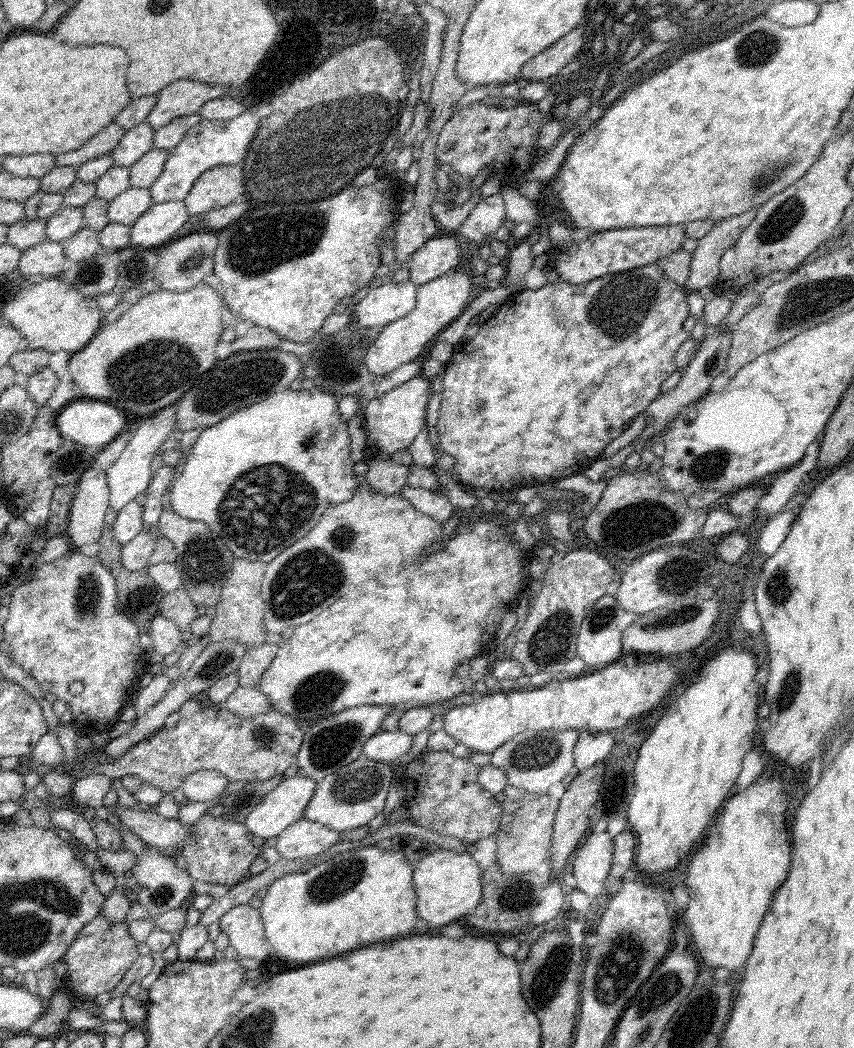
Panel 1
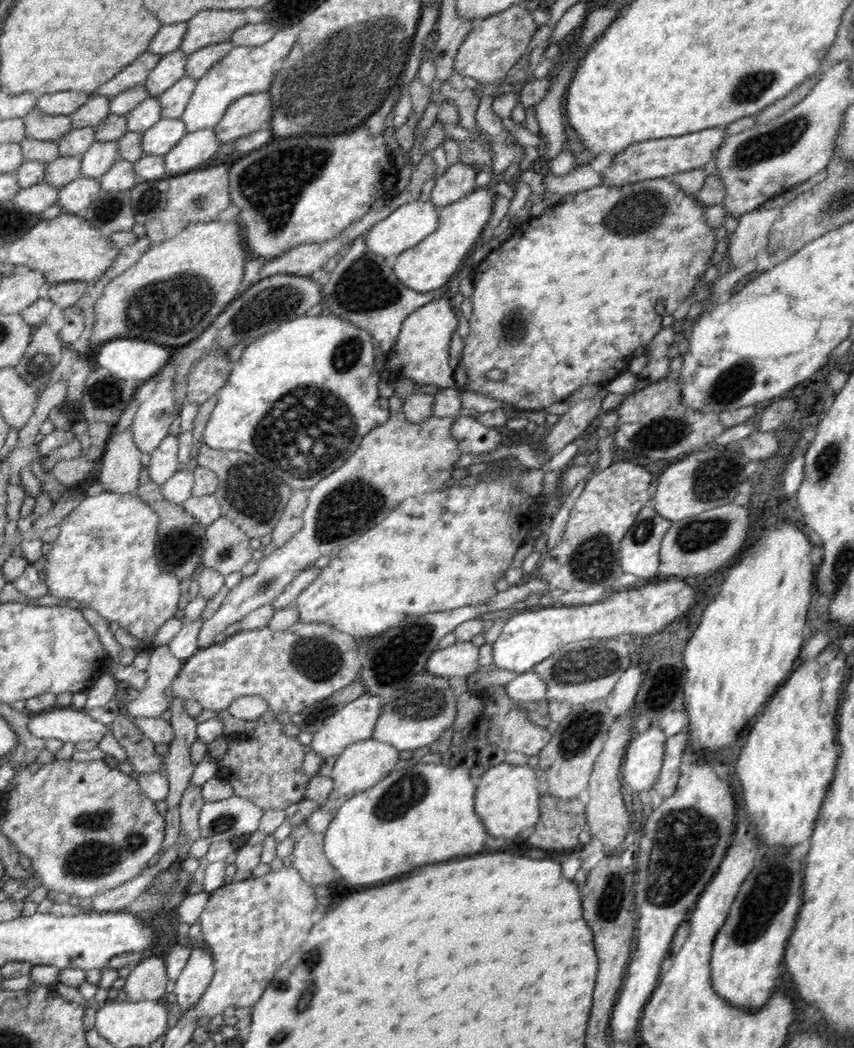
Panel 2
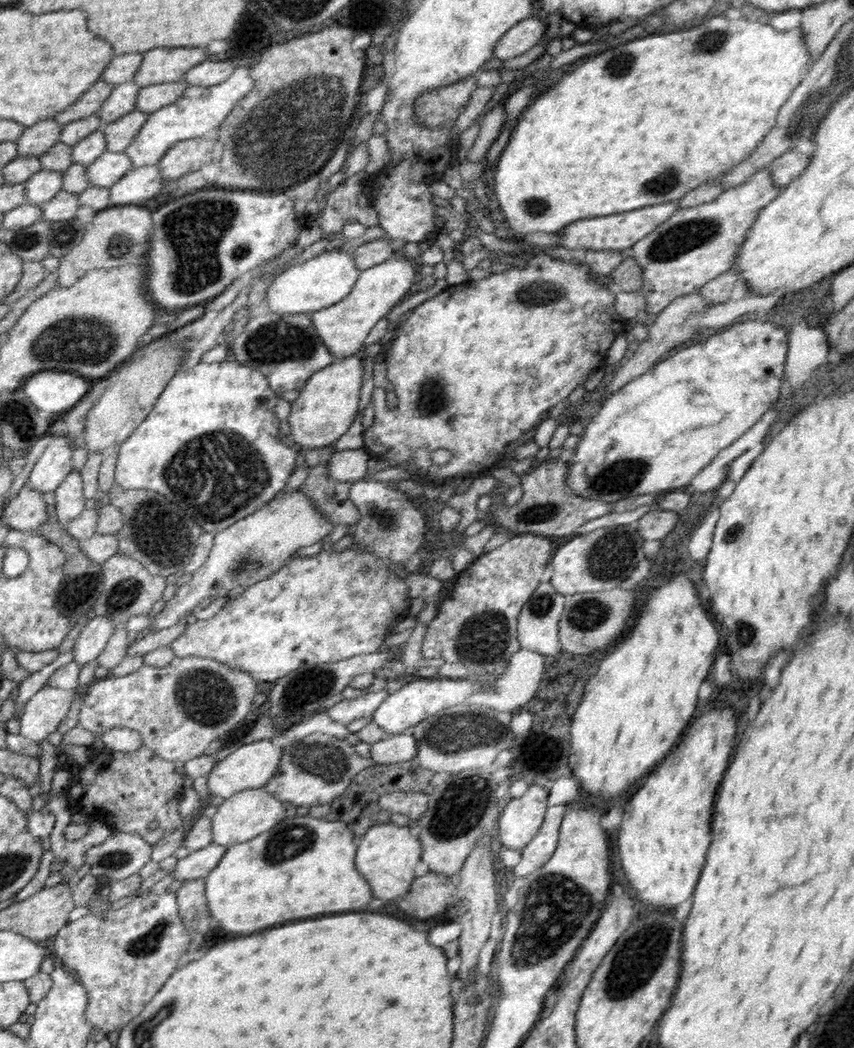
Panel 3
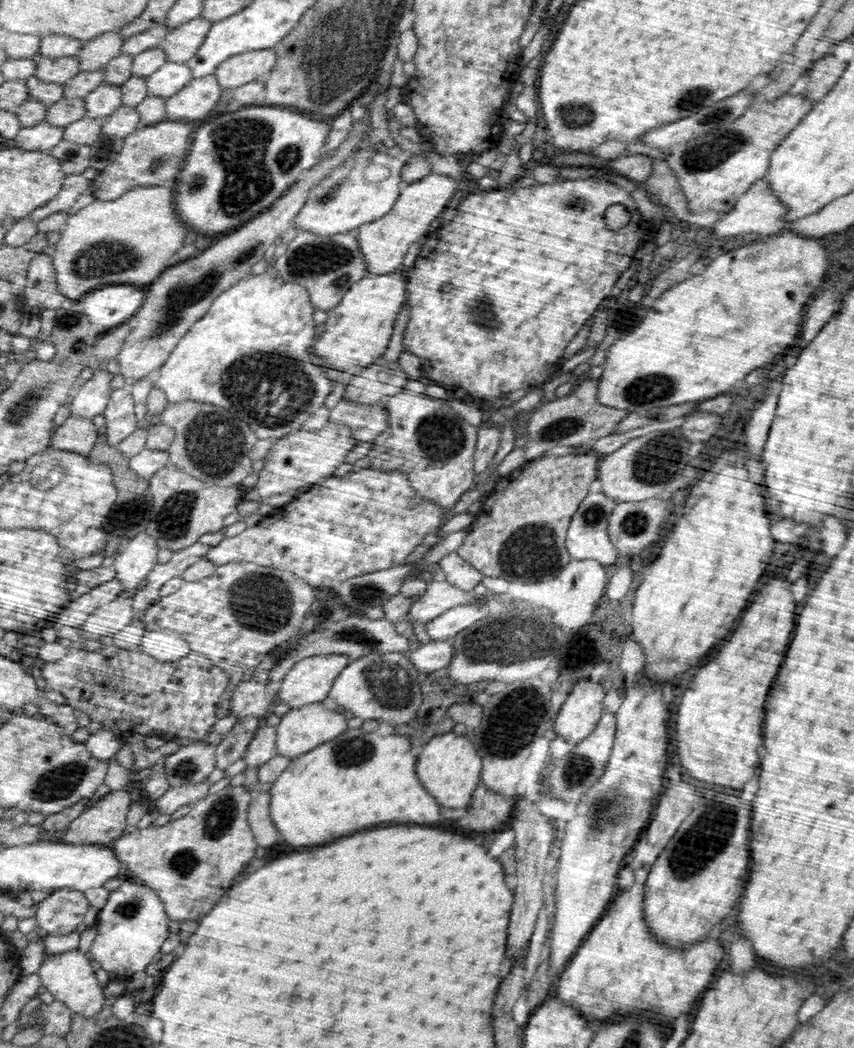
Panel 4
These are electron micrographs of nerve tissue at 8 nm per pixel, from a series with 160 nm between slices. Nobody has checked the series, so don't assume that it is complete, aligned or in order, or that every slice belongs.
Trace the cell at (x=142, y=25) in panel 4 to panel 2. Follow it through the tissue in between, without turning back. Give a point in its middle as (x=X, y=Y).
(x=137, y=74)

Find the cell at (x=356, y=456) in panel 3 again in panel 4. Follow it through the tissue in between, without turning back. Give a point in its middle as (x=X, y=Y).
(x=379, y=382)

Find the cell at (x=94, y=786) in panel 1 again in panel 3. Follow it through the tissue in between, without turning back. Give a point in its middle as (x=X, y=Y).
(x=46, y=710)

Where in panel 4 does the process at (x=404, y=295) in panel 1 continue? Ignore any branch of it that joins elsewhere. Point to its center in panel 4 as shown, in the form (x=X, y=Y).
(x=364, y=189)

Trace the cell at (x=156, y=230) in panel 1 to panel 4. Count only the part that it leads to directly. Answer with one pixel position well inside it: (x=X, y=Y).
(x=194, y=102)

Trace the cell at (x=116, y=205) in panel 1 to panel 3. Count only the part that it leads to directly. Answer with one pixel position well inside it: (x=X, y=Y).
(x=112, y=166)

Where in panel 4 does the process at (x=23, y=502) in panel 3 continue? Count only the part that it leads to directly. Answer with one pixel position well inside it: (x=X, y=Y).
(x=78, y=436)

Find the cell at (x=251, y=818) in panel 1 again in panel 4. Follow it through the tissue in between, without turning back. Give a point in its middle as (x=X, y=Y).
(x=309, y=682)

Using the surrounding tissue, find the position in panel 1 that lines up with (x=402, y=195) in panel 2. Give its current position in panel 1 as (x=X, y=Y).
(x=375, y=275)

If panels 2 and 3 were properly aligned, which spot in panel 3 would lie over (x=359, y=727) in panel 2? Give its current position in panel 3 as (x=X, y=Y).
(x=240, y=774)

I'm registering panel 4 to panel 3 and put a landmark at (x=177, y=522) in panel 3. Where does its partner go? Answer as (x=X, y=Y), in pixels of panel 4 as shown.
(x=229, y=433)

